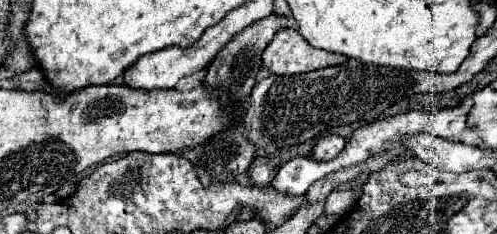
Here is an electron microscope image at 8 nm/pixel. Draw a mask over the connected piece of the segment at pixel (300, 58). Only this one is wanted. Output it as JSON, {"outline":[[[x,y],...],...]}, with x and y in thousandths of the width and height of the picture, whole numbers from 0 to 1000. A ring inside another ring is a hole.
{"outline":[[[567,120],[551,145],[547,179],[527,222],[527,274],[547,316],[608,316],[628,308],[676,274],[692,274],[696,248],[688,231],[668,231],[656,214],[628,205],[600,128]]]}

